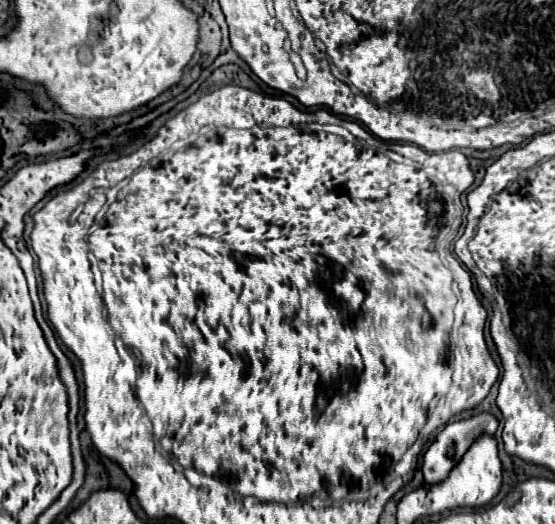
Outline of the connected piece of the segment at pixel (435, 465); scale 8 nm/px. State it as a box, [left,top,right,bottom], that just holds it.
[423,413,499,483]

